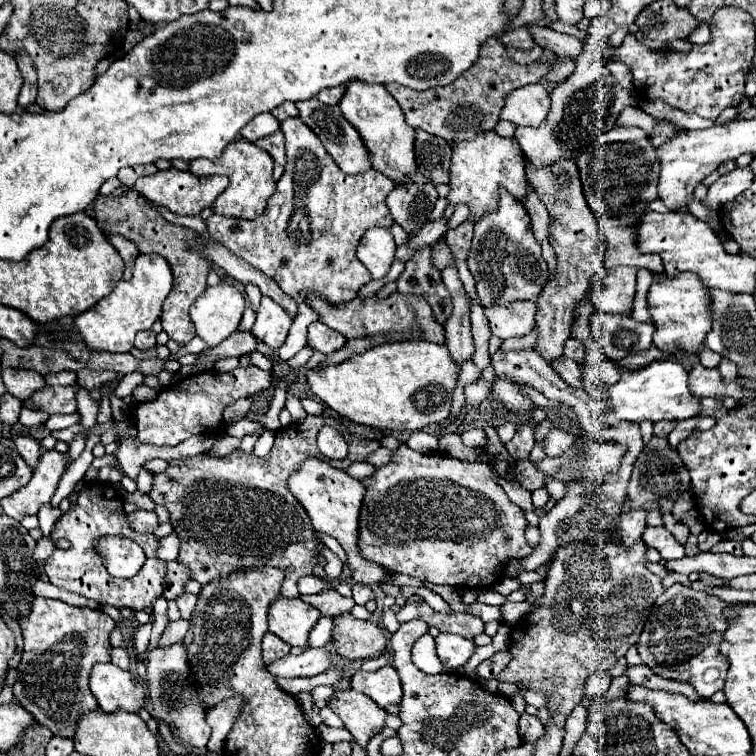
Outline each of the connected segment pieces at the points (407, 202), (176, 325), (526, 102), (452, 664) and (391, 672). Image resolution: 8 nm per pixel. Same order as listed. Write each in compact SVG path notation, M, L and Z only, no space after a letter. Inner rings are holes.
M411 183L395 187L387 195L387 207L397 225L401 225L407 235L415 235L431 217L431 211L439 195L433 183Z
M135 191L125 193L121 197L99 195L93 203L93 211L95 211L95 221L97 221L97 225L103 233L123 235L123 237L131 239L141 253L157 253L163 259L167 259L167 263L171 265L171 271L173 271L173 289L163 303L161 323L163 323L163 331L169 335L169 339L177 341L179 345L187 345L195 337L195 327L193 327L191 317L189 317L189 307L205 291L205 287L207 287L205 279L207 279L207 273L209 273L209 267L211 267L209 261L203 259L195 249L195 247L203 247L197 233L187 229L187 227L167 223ZM187 249L191 249L191 251L187 251Z
M541 83L525 85L507 95L505 107L501 111L501 119L511 121L515 125L539 127L549 107L551 107L549 93Z
M439 633L435 637L437 643L437 657L441 661L441 665L447 671L455 671L457 667L461 667L463 663L469 661L469 657L475 651L473 641L463 639L459 635L447 635L447 633Z
M385 665L373 673L357 671L349 683L351 689L371 697L379 707L385 707L389 703L401 703L403 697L399 673L391 665Z

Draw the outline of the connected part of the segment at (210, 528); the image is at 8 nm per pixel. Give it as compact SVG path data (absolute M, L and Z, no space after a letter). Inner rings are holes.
M309 415L303 423L293 423L289 427L283 427L275 433L275 445L267 457L255 457L243 451L233 451L225 457L211 457L209 453L203 453L191 459L169 461L169 467L165 471L153 473L153 487L149 491L149 497L153 499L153 503L163 505L169 511L169 521L173 525L173 531L181 541L177 563L189 567L191 579L203 585L211 579L229 575L237 569L275 565L287 569L287 579L281 589L281 595L299 597L297 581L299 577L313 573L313 567L317 563L315 555L319 555L319 551L317 551L317 543L313 541L311 521L307 519L303 507L299 507L291 491L287 491L287 479L291 473L297 471L303 459L307 457L325 459L317 449L317 433L323 425L335 427L335 423L341 427L341 423L333 417Z

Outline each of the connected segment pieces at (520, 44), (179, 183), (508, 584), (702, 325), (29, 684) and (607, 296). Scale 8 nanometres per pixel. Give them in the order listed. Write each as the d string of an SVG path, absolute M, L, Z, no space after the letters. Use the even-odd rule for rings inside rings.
M517 27L517 29L511 29L511 31L505 31L503 35L497 37L505 47L515 47L515 49L531 49L533 45L533 37L531 33L527 31L527 27Z
M175 167L167 169L167 171L157 171L151 177L139 177L135 183L135 189L147 197L149 201L153 201L155 205L163 205L169 211L177 213L177 215L199 215L205 207L211 207L213 201L217 199L219 193L223 193L229 185L227 177L221 175L211 175L211 177L197 177L189 171L179 171Z
M503 577L499 583L497 583L497 591L501 593L501 595L509 595L509 593L513 593L513 591L517 591L521 587L521 583L517 581L517 579L511 579L511 577Z
M679 273L675 277L663 277L651 283L647 293L649 313L655 323L653 343L663 351L693 353L703 347L707 333L711 331L711 305L709 289L699 283L697 275Z
M35 597L31 613L21 619L25 647L13 685L15 701L53 735L73 737L79 717L97 709L87 681L95 663L109 661L109 633L115 629L115 621L99 609L71 607L63 601L43 597Z
M613 267L601 283L591 289L591 301L599 311L613 315L631 315L635 299L635 273L633 267Z

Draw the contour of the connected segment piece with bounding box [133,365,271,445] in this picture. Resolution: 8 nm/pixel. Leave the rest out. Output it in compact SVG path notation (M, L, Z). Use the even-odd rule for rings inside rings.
M249 365L235 367L227 373L209 371L205 375L191 375L171 387L175 389L163 389L157 399L141 403L133 409L133 423L139 441L153 445L177 445L195 433L203 433L205 427L208 429L206 433L216 430L223 421L221 413L225 407L233 405L241 397L247 397L249 393L271 387L271 373Z

